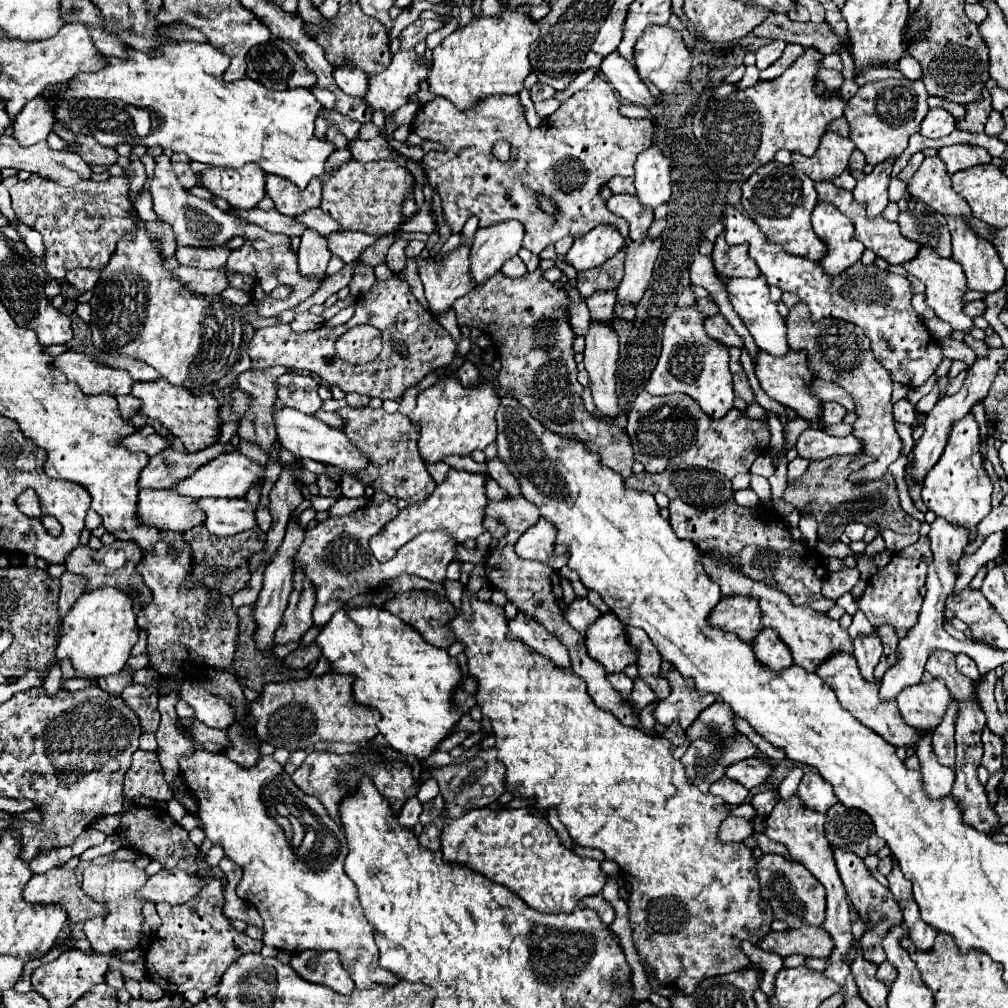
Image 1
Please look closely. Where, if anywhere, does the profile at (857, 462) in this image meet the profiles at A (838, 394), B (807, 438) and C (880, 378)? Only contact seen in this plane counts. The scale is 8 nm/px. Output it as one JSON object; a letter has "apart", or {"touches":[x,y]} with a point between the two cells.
{"A":"apart","B":{"touches":[836,455]},"C":{"touches":[866,465]}}

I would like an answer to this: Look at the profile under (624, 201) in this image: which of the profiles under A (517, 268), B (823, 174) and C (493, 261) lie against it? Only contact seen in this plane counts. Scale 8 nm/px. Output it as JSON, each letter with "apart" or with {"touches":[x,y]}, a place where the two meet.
{"A":"apart","B":"apart","C":"apart"}

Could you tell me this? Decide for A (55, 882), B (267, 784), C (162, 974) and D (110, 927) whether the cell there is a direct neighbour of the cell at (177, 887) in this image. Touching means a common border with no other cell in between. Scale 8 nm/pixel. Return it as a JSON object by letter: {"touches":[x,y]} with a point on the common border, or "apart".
{"A":"apart","B":"apart","C":{"touches":[185,902]},"D":{"touches":[140,890]}}

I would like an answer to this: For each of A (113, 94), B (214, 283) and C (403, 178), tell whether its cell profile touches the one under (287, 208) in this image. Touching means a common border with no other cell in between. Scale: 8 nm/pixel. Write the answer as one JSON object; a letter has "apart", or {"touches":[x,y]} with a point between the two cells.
{"A":{"touches":[292,183]},"B":"apart","C":{"touches":[321,193]}}

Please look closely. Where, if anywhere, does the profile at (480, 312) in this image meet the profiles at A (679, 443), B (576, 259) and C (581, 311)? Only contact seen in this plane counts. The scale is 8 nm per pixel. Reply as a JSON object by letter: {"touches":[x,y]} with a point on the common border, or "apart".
{"A":{"touches":[630,443]},"B":"apart","C":{"touches":[568,318]}}

